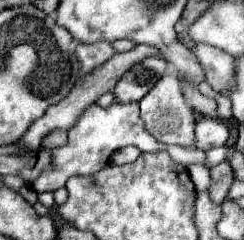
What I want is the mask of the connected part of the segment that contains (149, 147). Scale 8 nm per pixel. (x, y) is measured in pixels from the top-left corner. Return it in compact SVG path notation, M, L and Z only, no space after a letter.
M113 102L109 108L101 108L97 104L91 104L77 124L69 128L67 144L55 148L51 154L51 164L41 172L41 176L31 184L35 192L55 192L65 186L65 182L73 176L93 176L97 174L109 160L109 156L125 146L137 146L143 153L166 151L171 158L185 167L191 164L205 164L205 152L195 148L185 148L177 145L166 145L157 142L155 138L145 130L143 122L139 120L139 106L137 102L129 104L117 104Z

